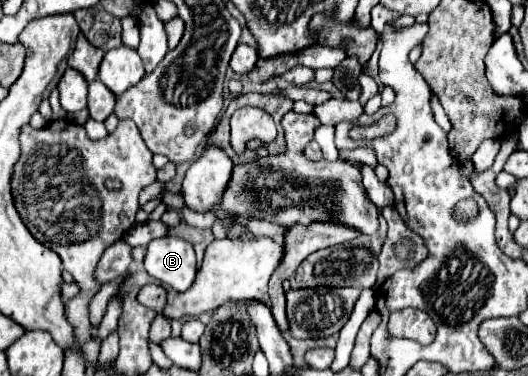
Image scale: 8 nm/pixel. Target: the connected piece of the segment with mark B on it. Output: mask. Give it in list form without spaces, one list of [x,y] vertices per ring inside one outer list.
[[[179,237],[151,241],[145,255],[145,271],[175,291],[187,291],[197,275],[193,245]]]

